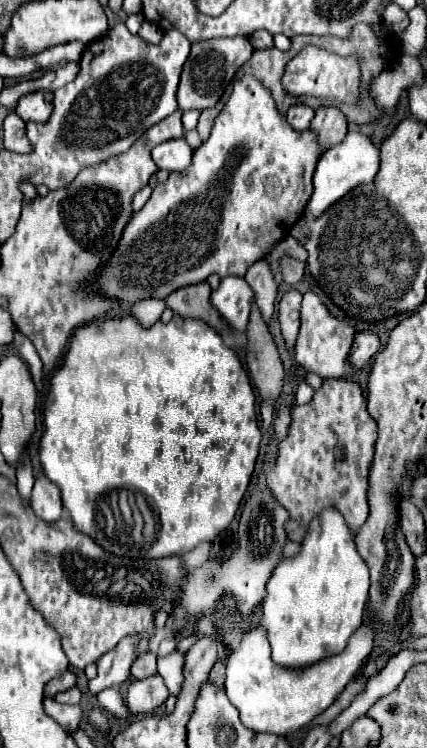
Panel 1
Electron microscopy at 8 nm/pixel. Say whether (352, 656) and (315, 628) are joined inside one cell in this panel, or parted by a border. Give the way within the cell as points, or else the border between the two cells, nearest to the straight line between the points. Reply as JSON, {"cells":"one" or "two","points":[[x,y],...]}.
{"cells":"two","points":[[317,664],[326,658],[343,652],[344,648],[348,646],[353,633],[359,627]]}

